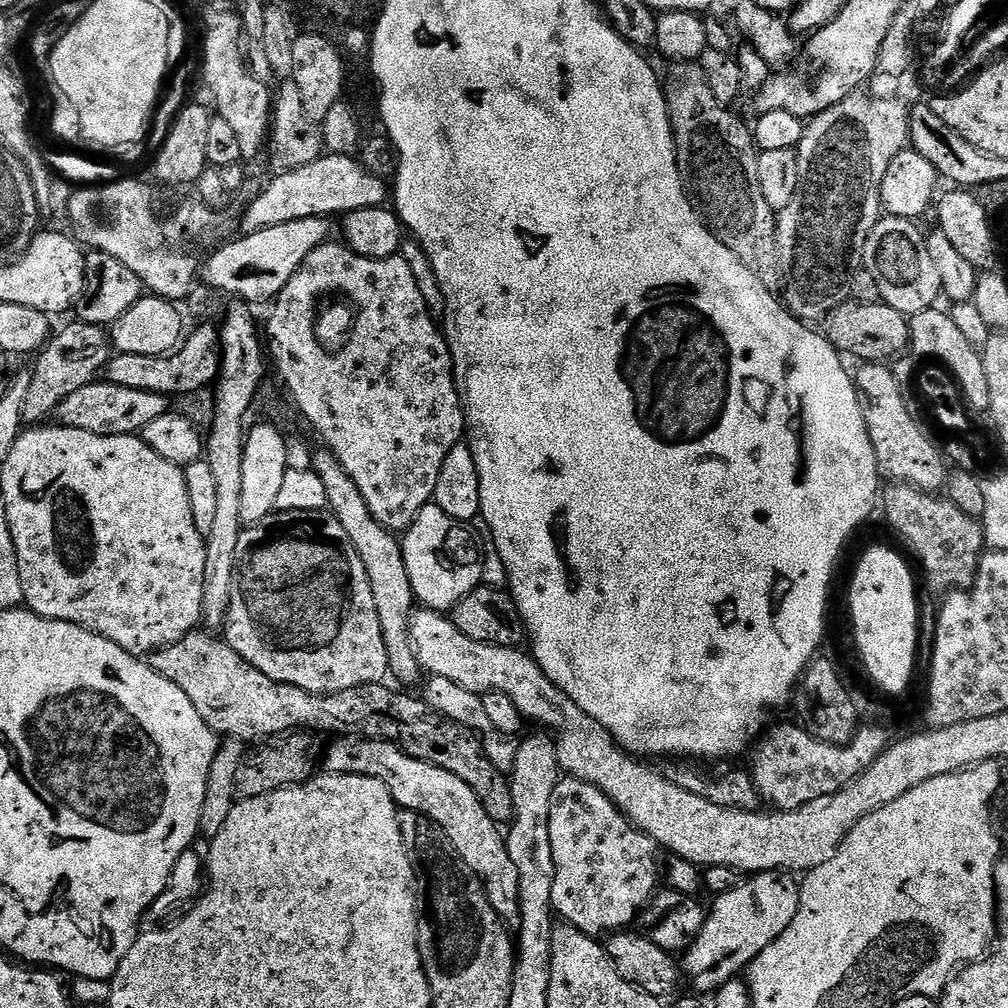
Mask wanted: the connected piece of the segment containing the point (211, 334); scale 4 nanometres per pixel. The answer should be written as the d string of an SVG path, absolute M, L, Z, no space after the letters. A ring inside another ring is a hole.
M200 324L187 333L186 339L175 352L167 356L139 356L116 352L106 365L107 383L130 386L130 390L150 390L169 398L188 396L211 385L220 373L221 342L217 325Z

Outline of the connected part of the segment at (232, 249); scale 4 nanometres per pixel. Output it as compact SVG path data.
M315 216L241 235L241 240L222 245L208 261L203 261L203 283L215 291L217 288L220 292L233 292L233 297L252 306L263 300L275 301L286 282L290 282L290 278L298 270L298 266L302 266L306 254L310 254L310 250L329 239L328 224L325 217Z

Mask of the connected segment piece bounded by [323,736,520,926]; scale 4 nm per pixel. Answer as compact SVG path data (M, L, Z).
M337 736L331 742L333 744L324 752L323 771L325 773L334 776L369 776L370 778L378 778L388 787L392 800L403 811L418 812L420 815L433 820L435 824L439 824L440 829L446 834L446 838L454 846L456 853L462 858L462 862L466 862L468 869L483 884L484 893L493 910L500 915L505 925L519 925L518 870L510 859L510 850L506 850L505 833L502 831L501 825L497 824L494 818L490 818L490 814L486 814L486 806L482 806L478 794L474 794L474 790L470 790L470 786L466 786L466 782L462 782L462 778L458 778L458 774L450 774L450 770L439 768L430 762L414 758L401 750L397 744L392 744L388 740L375 740L365 736Z

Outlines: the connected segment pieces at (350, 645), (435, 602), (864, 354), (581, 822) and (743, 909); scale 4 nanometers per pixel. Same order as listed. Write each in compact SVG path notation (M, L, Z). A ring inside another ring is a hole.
M275 511L272 515L262 518L262 522L249 524L243 529L238 538L236 571L230 594L228 615L222 627L222 636L243 660L250 662L250 666L254 666L262 674L266 674L266 678L270 678L275 684L298 686L298 690L306 690L319 696L324 696L327 692L350 690L354 686L363 684L378 684L389 675L386 642L382 638L382 625L378 620L378 611L375 610L374 592L371 590L370 578L367 577L366 568L362 564L362 559L355 552L349 535L343 530L342 523L327 511Z
M430 503L414 518L402 536L406 573L412 583L413 594L425 608L451 610L456 603L484 579L484 561L478 544L472 541L463 523L452 520L436 503Z
M845 302L840 304L833 312L824 317L822 335L825 340L834 345L837 352L845 357L857 356L857 361L860 362L895 361L909 351L912 338L909 317L894 310L894 306L883 302L875 304Z
M565 775L559 782L558 786L554 786L554 794L550 797L550 846L554 850L554 894L552 895L553 913L563 923L571 924L579 932L596 938L603 934L611 934L621 930L628 930L633 927L632 924L641 915L643 909L647 908L652 902L653 896L656 895L662 884L662 860L660 864L660 856L662 857L662 849L656 843L654 838L650 838L645 832L638 831L633 824L626 818L626 814L620 811L618 805L612 801L602 790L598 790L598 786L582 782L578 778Z
M757 872L749 875L744 884L738 886L738 890L730 890L730 894L715 897L711 901L712 908L710 904L704 917L704 929L682 956L682 972L687 983L689 980L697 988L693 988L697 993L712 994L727 980L737 979L752 960L758 958L758 954L762 954L762 950L766 950L770 942L777 940L786 930L786 926L790 926L790 922L794 922L800 909L800 885L801 881L791 872Z

